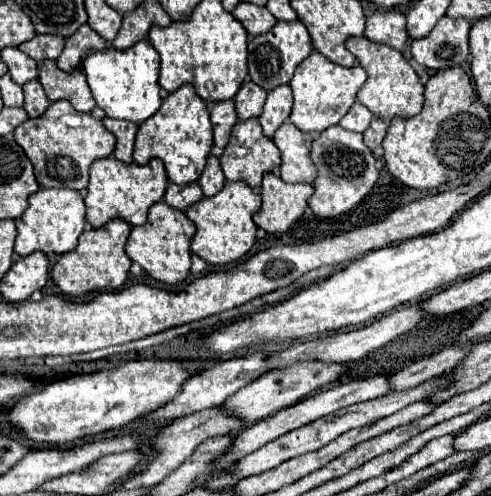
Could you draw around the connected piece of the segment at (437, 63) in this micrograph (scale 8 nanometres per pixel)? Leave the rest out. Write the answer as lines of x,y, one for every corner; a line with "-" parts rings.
443,16
425,38
413,40
413,60
433,70
459,66
469,54
469,28
471,22
465,18

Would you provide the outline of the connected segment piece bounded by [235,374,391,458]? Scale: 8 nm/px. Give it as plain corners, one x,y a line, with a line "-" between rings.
375,374
375,376
369,376
369,378
363,378
363,380
351,380
351,382
345,382
345,384
337,384
325,392
319,392
315,396
309,396
289,408
283,408
279,410
277,414
269,416
269,418
263,418
259,420
257,424
251,424
247,426
245,430
241,430
235,438
237,438
237,456
247,456
249,452
255,452
257,448
261,448
263,444
299,428
299,426
305,426
317,418
323,418
325,414
331,414
339,408
345,408
345,406
351,406
351,404
357,404
357,402
365,402
365,400
371,400
371,398
379,398
379,396
385,396
389,394
391,390
391,376
389,374

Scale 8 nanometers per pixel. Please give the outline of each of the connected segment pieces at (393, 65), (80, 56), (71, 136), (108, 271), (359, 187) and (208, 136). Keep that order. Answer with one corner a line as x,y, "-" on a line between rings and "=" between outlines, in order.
351,36
345,42
347,50
359,60
359,64
367,70
367,82
357,94
357,100
367,106
377,118
391,120
393,116
413,116
423,106
423,84
419,82
417,72
411,68
409,60
395,48
371,42
365,36
=
83,24
73,36
65,40
65,48
57,58
57,66
61,66
67,72
81,68
81,62
85,60
85,54
89,50
103,50
105,46
107,42
97,32
93,32
89,24
=
67,100
51,102
45,114
29,118
13,132
15,142
25,150
35,166
35,176
43,188
85,190
89,182
89,166
97,158
105,158
115,148
115,136
91,114
73,110
=
121,218
109,220
101,228
85,230
79,236
77,248
67,254
61,254
51,270
51,278
61,288
61,292
67,296
81,296
97,290
115,290
115,288
119,290
127,280
129,266
131,266
131,260
123,248
129,232
131,232
131,226
=
339,124
329,126
313,140
309,156
317,166
317,178
313,182
315,194
309,198
309,208
319,218
335,218
339,214
349,212
369,194
369,190
379,178
379,170
375,168
375,156
365,146
363,134
349,132
=
185,84
175,92
167,94
163,98
161,110
157,110
153,118
145,120
139,126
133,160
137,164
147,164
151,158
161,158
169,180
173,184
185,186
197,182
197,178
201,176
211,146
213,146
213,128
209,122
209,108
201,98
197,98
193,86

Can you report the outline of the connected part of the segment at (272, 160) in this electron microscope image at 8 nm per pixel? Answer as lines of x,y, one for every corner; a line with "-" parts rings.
257,118
239,120
233,126
229,144
225,146
225,150
221,154
221,168
223,168
225,178
227,180
245,180
253,188
259,188
261,186
261,180
263,180
263,174
265,172
271,172
271,170
277,170
279,168
279,162
281,162
279,150
275,146
275,142
263,134
261,124
259,124

